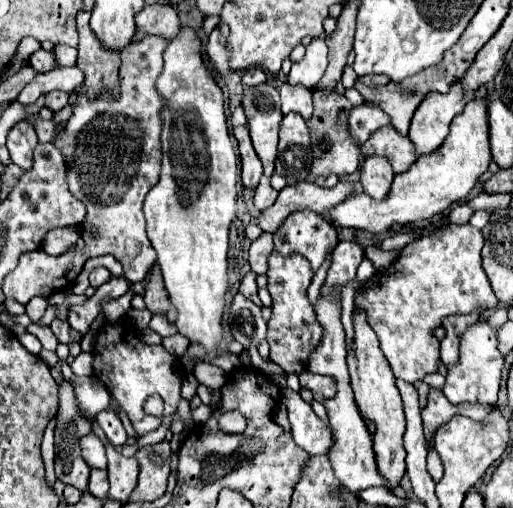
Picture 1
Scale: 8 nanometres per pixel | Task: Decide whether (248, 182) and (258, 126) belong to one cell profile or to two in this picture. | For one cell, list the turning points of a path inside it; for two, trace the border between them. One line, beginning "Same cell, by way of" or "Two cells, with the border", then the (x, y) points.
Two cells, with the border (248, 127), (249, 136), (252, 140), (254, 151), (257, 153), (258, 159), (261, 160), (264, 168), (263, 175)

